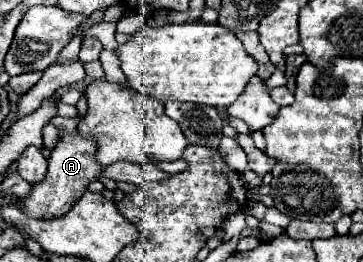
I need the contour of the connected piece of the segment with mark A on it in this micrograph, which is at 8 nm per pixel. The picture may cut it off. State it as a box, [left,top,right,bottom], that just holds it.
[20,131,102,219]

